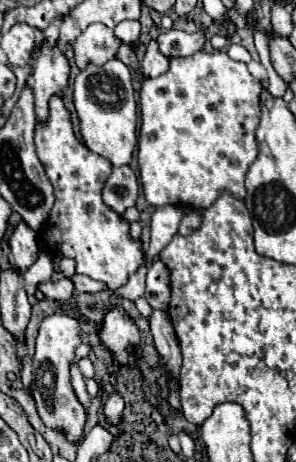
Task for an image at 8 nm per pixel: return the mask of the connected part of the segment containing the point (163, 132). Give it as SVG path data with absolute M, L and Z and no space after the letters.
M199 50L185 58L173 56L169 58L169 70L163 76L145 78L141 82L141 128L137 162L143 194L151 206L159 208L171 204L177 208L207 210L225 192L233 194L235 198L245 198L245 174L249 162L257 158L253 130L257 128L257 114L261 114L261 90L261 82L249 74L247 64L231 60L225 50Z

